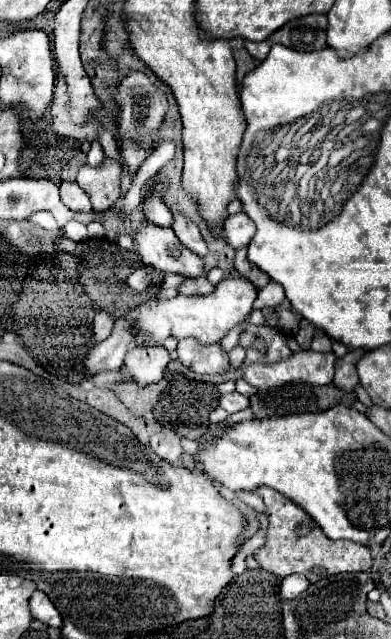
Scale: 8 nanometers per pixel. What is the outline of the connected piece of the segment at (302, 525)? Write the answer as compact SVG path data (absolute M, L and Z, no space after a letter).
M261 487L257 493L263 497L267 505L267 545L259 551L255 551L255 559L259 565L277 575L277 577L287 577L293 573L303 573L309 575L311 569L323 569L329 575L337 573L355 573L355 571L369 571L373 559L371 559L371 549L367 545L351 543L351 541L333 541L325 533L321 533L319 525L293 501L289 501L285 495L271 487Z

